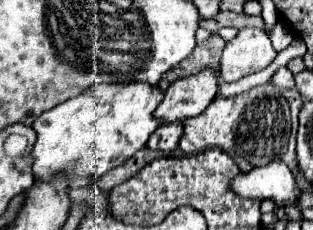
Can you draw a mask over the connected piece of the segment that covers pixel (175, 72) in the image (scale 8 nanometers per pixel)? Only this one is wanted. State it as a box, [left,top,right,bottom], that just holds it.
[160,34,224,90]

